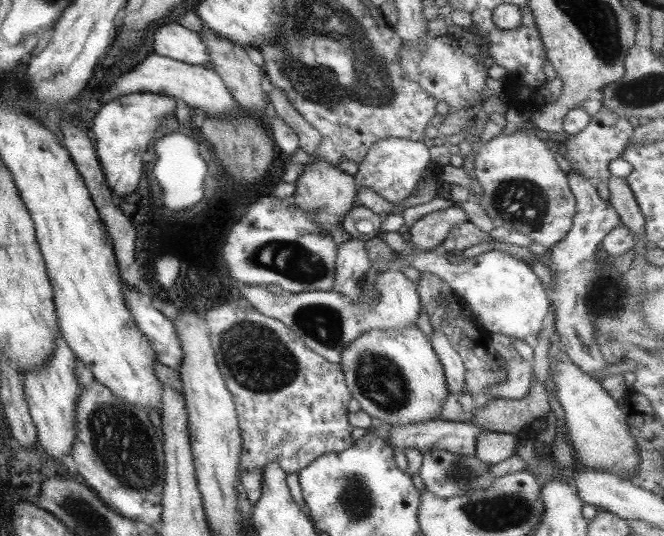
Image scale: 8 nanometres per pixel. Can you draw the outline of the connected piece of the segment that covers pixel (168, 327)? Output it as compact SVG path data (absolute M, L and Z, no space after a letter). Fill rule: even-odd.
M121 282L123 303L131 313L139 333L149 339L149 345L156 355L156 363L179 369L182 360L179 339L175 335L175 325L167 319L154 303L153 297L142 294L138 289L129 288Z

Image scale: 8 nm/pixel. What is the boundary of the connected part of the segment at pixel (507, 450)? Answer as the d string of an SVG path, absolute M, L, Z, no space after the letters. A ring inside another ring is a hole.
M483 432L475 443L475 458L487 466L497 464L505 458L509 458L515 451L517 436L509 434L497 434L495 432Z

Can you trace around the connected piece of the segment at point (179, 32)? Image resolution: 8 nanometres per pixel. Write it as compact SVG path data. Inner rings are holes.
M177 22L166 23L155 27L153 52L191 65L205 64L209 55L199 35Z

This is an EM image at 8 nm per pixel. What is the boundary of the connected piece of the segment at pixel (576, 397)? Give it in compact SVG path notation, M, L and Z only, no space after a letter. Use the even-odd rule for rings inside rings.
M560 361L552 366L555 396L565 413L565 440L576 460L575 467L595 471L623 470L627 478L635 476L639 455L635 455L635 442L629 435L626 417L595 378L580 372L572 363Z

